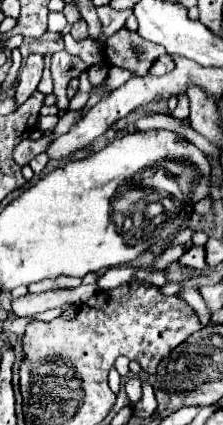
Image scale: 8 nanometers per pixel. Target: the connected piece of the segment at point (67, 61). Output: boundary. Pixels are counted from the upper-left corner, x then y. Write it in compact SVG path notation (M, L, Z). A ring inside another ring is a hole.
M60 50L60 52L52 54L50 72L52 72L52 78L54 78L54 94L58 98L56 106L60 110L68 110L66 86L68 86L70 78L78 78L82 70L86 70L86 64L80 58L68 54L66 50Z

